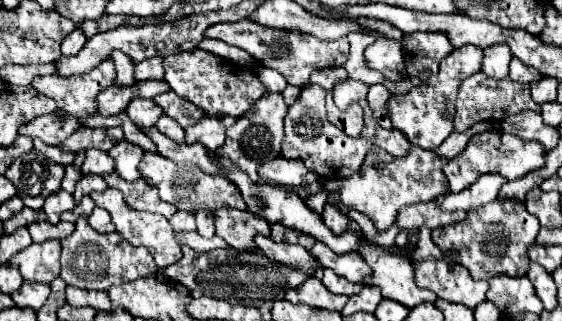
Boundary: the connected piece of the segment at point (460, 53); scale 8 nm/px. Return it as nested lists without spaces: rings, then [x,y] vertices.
[[[465,46],[453,50],[443,62],[437,74],[429,76],[429,80],[411,88],[407,94],[391,94],[389,104],[385,104],[385,112],[393,122],[393,128],[401,130],[411,144],[417,144],[425,150],[437,150],[441,142],[453,132],[453,116],[455,116],[455,100],[461,86],[461,80],[477,74],[481,70],[483,50],[477,46]]]

